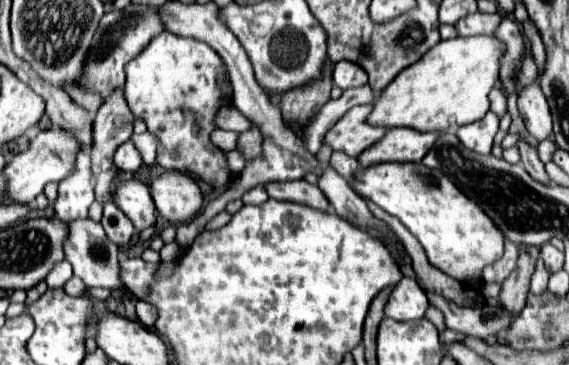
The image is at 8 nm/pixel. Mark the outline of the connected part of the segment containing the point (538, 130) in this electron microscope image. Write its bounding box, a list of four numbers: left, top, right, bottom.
[517,81,551,141]

